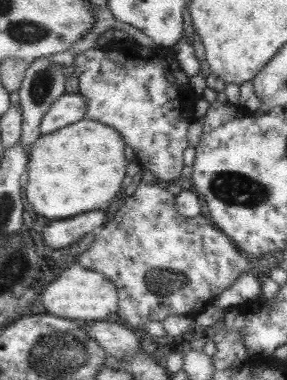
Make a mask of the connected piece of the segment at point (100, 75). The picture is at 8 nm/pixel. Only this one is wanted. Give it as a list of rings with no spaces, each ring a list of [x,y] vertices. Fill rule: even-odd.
[[[130,39],[126,41],[110,41],[106,44],[106,50],[82,51],[75,60],[75,75],[79,77],[80,92],[89,100],[87,119],[93,119],[101,123],[109,124],[116,128],[123,136],[124,143],[127,143],[135,152],[135,168],[151,171],[163,184],[174,183],[181,176],[183,169],[183,151],[188,147],[187,129],[195,119],[196,113],[193,111],[195,96],[189,87],[189,76],[179,67],[177,60],[171,55],[157,55],[159,47],[139,46],[139,53],[133,52],[134,42]],[[155,57],[163,59],[165,67],[161,65],[163,73],[151,73],[153,79],[147,81],[151,75],[147,75],[145,67],[149,61],[151,67],[155,67]]]

